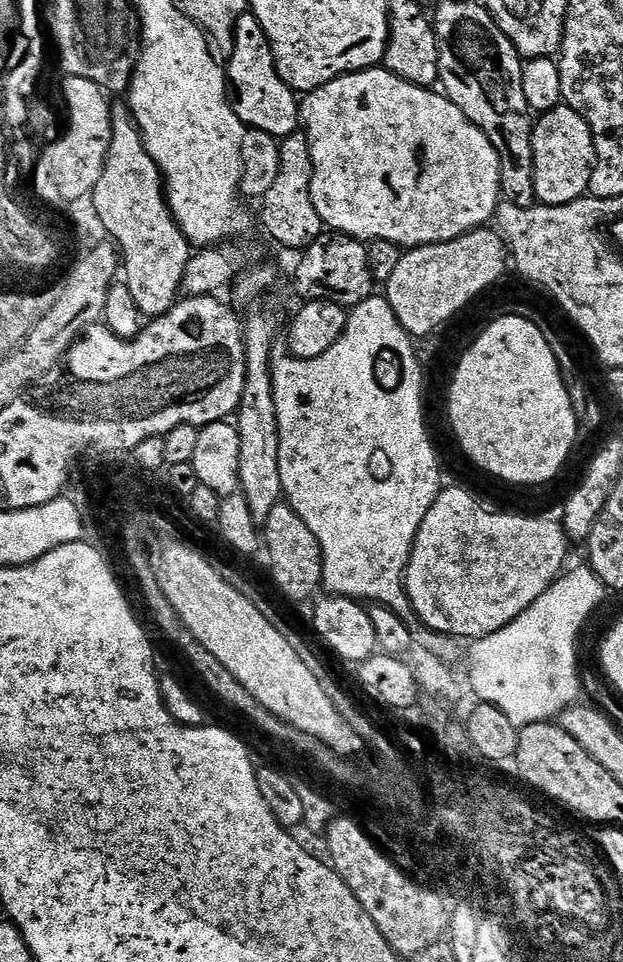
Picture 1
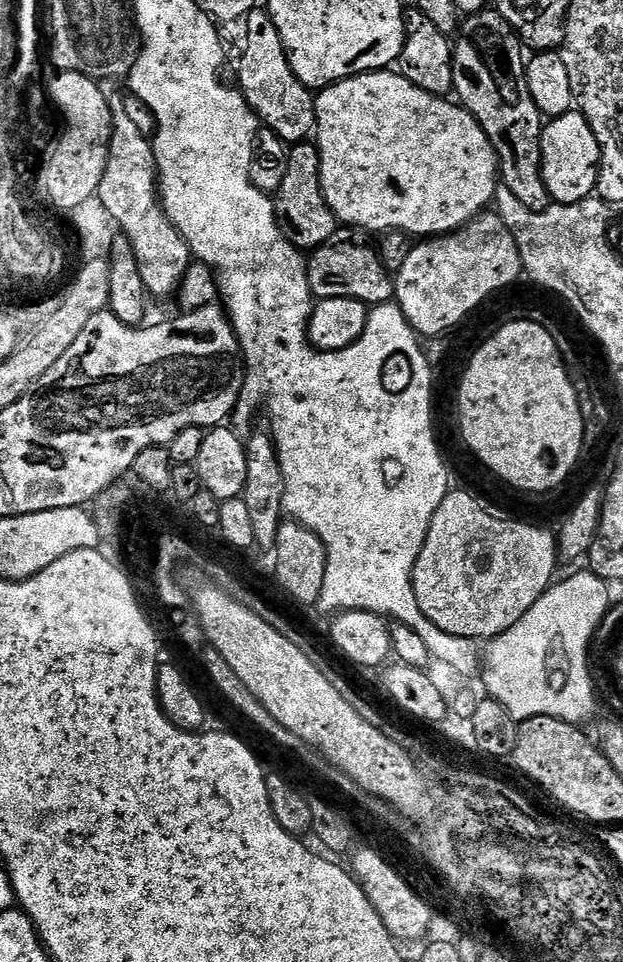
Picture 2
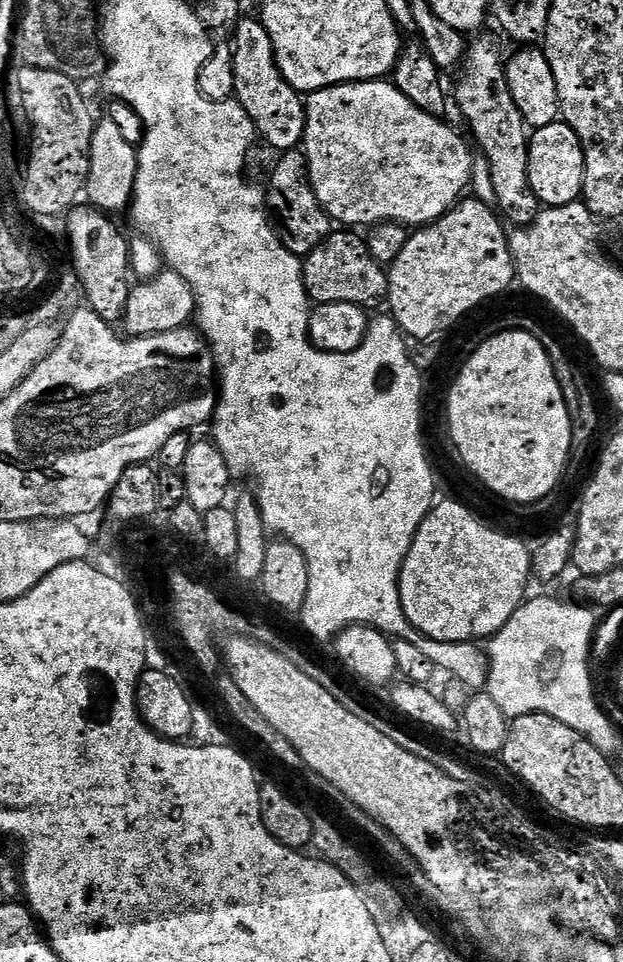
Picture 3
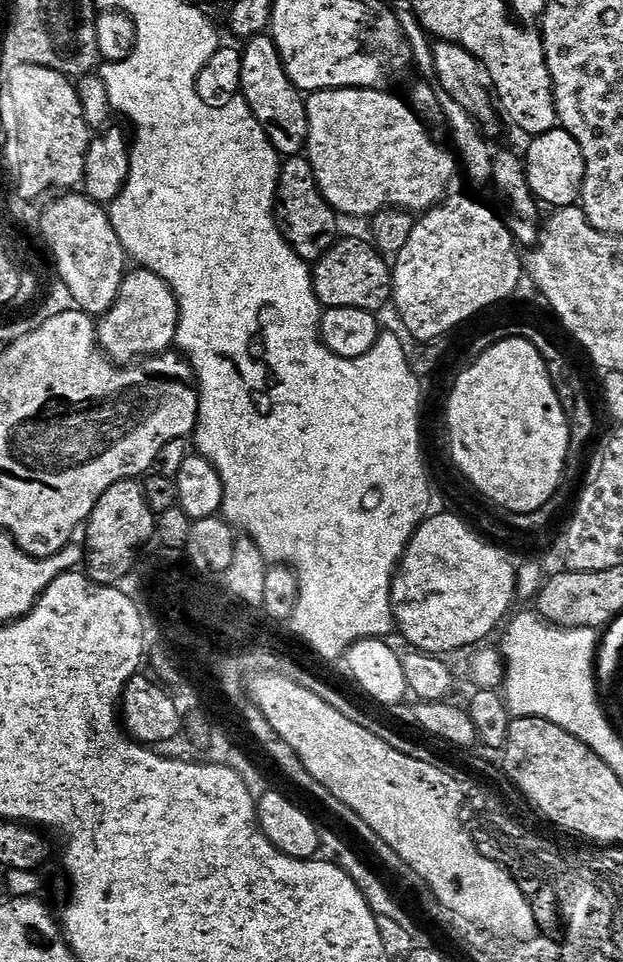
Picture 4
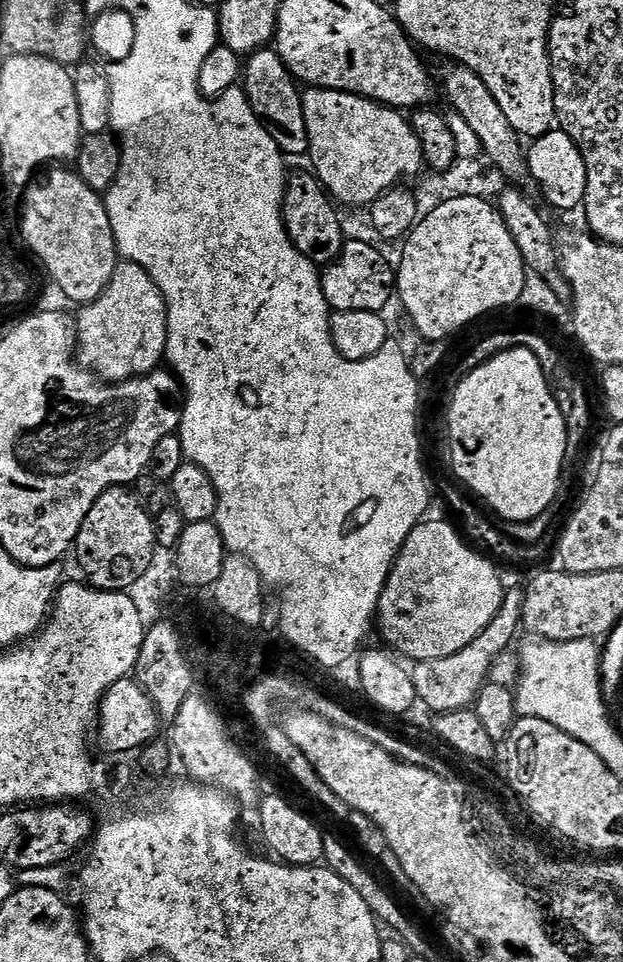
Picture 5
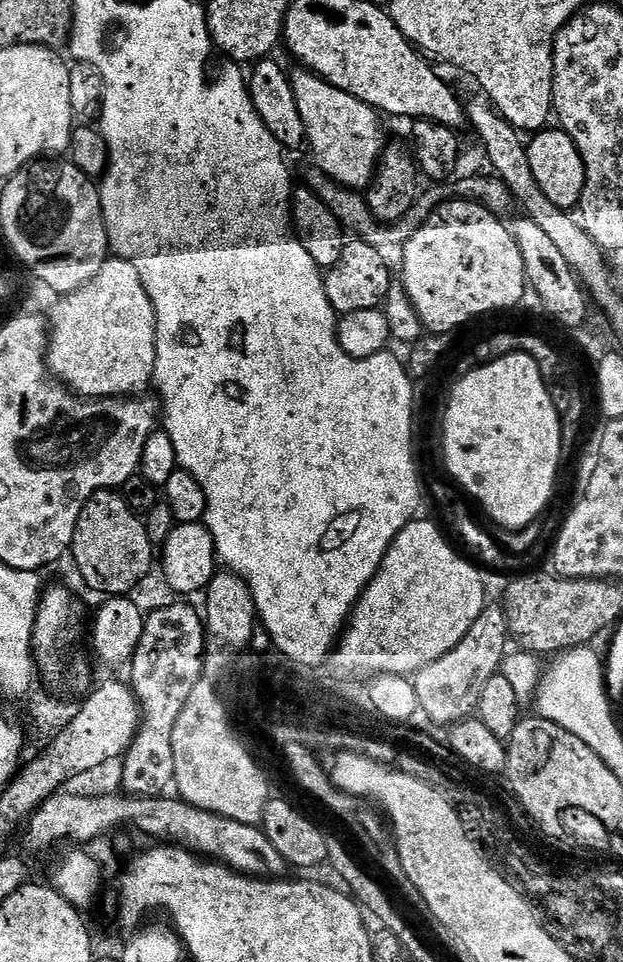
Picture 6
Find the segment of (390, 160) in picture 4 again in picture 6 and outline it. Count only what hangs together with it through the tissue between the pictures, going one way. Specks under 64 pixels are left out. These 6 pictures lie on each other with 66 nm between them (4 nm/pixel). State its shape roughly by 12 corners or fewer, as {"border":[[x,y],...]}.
{"border":[[291,73],[315,167],[367,189],[385,121],[316,73]]}

